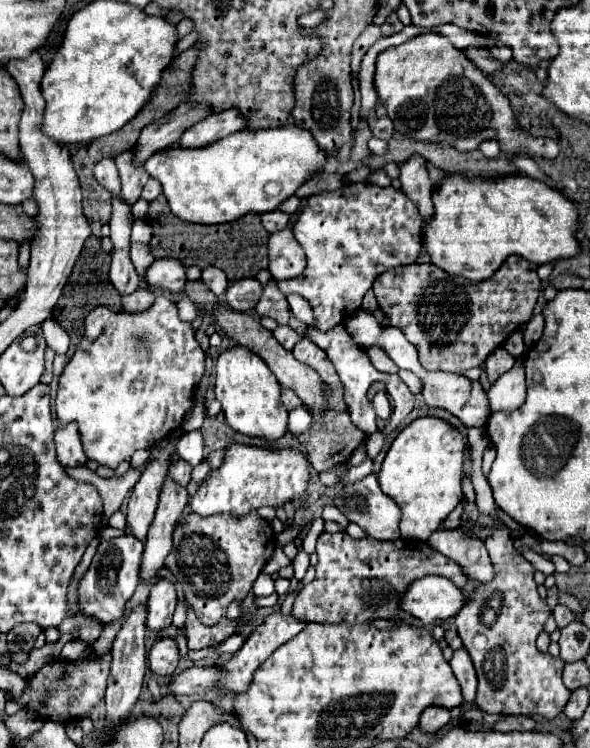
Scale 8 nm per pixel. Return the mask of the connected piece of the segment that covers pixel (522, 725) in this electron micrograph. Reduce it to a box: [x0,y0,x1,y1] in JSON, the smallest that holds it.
[492,716,536,732]

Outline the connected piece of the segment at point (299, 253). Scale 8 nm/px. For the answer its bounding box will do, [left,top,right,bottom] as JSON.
[268,228,306,282]

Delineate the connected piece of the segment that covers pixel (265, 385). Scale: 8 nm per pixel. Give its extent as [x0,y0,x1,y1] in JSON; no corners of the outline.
[214,346,288,440]

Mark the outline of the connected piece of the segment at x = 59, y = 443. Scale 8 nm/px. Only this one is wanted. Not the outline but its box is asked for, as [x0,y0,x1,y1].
[54,422,86,468]

